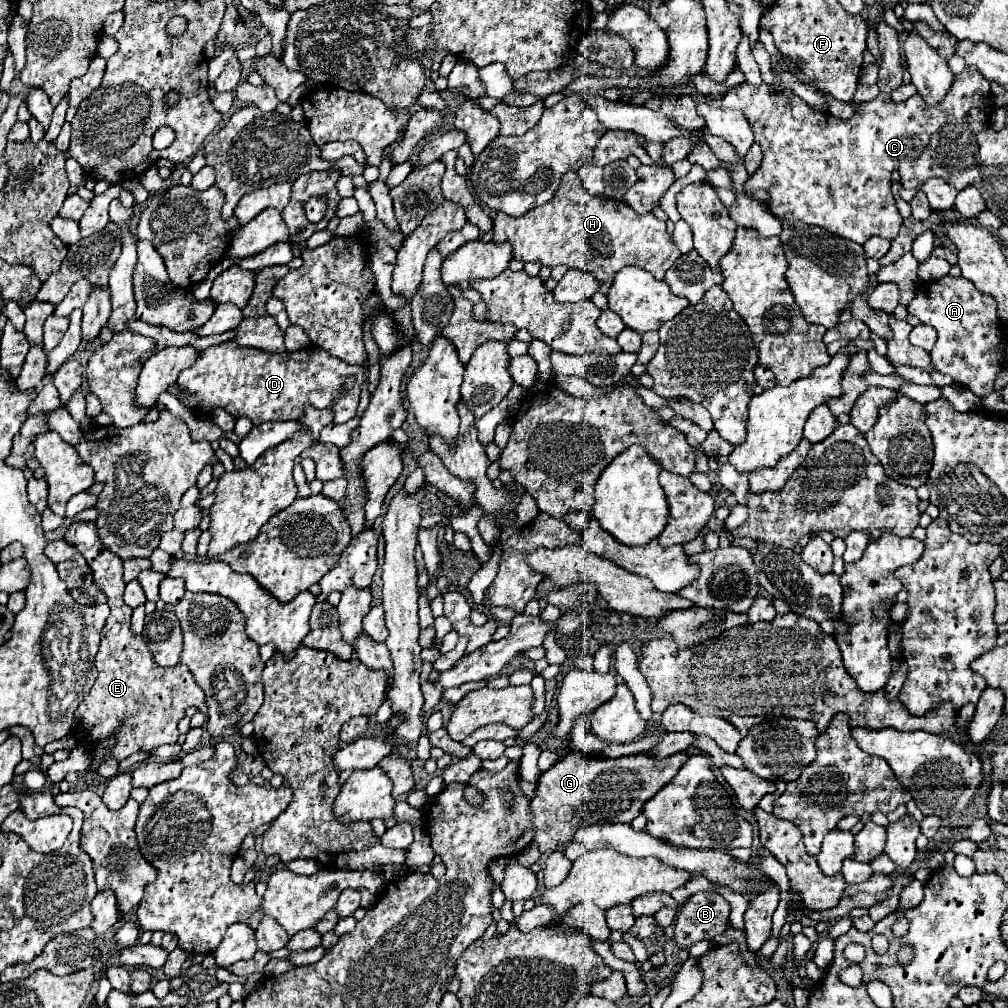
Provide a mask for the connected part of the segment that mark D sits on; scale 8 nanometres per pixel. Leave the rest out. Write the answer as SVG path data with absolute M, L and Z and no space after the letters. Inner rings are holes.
M225 341L225 343L211 345L211 347L207 347L205 351L201 351L199 357L197 357L197 361L195 361L189 369L185 369L185 371L179 373L177 383L179 383L179 385L183 387L183 391L189 395L189 403L183 401L185 407L191 407L191 409L193 409L197 403L199 403L201 407L221 407L221 409L225 409L227 413L231 413L233 417L247 417L247 419L251 419L253 425L259 425L259 423L265 423L265 421L289 421L289 419L301 419L301 417L305 415L305 405L311 405L311 407L315 407L315 409L331 409L331 411L333 411L333 419L335 419L335 423L347 423L351 417L355 417L355 409L357 409L357 405L359 405L359 393L361 393L363 383L365 383L365 369L363 369L363 367L345 365L345 363L337 361L337 357L331 357L329 353L325 353L323 349L311 349L311 347L309 347L309 349L301 349L301 351L295 351L295 353L287 353L287 351L283 351L283 353L269 353L269 351L263 351L263 349L237 347L237 343L233 343L233 341ZM351 377L355 379L355 383L353 383L351 389L345 389L345 383L347 383Z

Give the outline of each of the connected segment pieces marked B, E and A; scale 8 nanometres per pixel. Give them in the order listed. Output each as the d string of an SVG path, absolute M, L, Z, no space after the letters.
M699 891L679 909L675 917L673 941L679 949L689 949L699 941L711 941L729 927L729 903L713 891Z
M73 523L65 533L65 541L75 545L93 569L93 581L105 593L111 615L103 627L101 645L95 655L99 677L73 715L73 735L77 745L91 745L93 749L103 745L105 739L113 739L115 743L109 753L117 761L123 761L135 751L151 751L159 745L175 743L179 737L177 723L185 717L187 707L205 705L205 693L183 663L161 669L153 661L143 637L131 631L129 625L133 609L123 601L123 561L109 553L89 527L93 527L93 523Z
M945 275L925 285L913 301L907 303L907 313L937 329L931 363L939 373L949 375L955 383L963 385L977 397L987 397L993 391L993 381L997 371L1003 367L1005 355L1005 335L997 317L997 301L993 295L983 295L973 281L965 277Z

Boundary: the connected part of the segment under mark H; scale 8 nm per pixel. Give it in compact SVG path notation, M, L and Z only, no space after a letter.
M575 171L561 177L559 189L545 205L521 217L497 213L493 223L493 243L509 243L513 247L513 259L523 263L537 261L541 267L565 265L567 269L591 273L601 283L613 279L619 269L629 265L637 265L655 279L663 279L665 271L681 255L669 241L665 221L659 221L651 213L639 215L621 201L589 195Z

